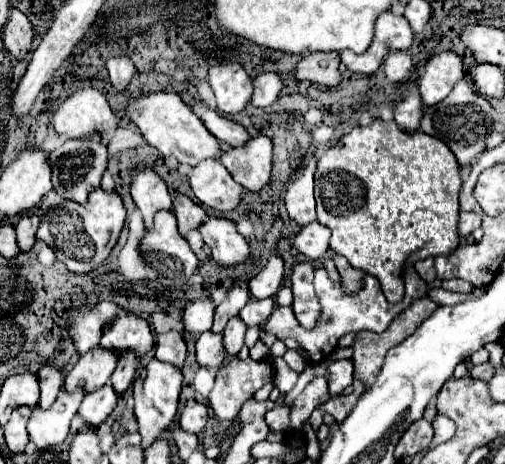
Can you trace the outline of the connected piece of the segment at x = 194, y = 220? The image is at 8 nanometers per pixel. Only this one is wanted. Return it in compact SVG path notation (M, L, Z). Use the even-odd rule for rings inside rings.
M178 195L176 197L174 215L178 219L178 229L180 229L182 235L188 233L190 229L200 227L206 221L206 211L196 201L192 201L186 195Z

